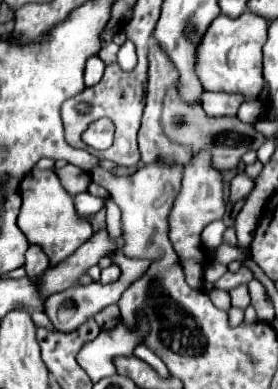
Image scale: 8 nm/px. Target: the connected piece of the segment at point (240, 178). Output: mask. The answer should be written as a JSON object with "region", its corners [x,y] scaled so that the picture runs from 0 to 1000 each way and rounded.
{"region":[[[867,440],[845,450],[845,460],[831,465],[831,501],[824,501],[824,517],[831,522],[853,522],[867,506],[881,506],[910,481],[910,465]]]}

